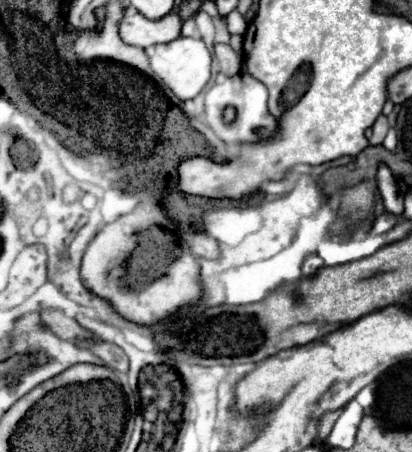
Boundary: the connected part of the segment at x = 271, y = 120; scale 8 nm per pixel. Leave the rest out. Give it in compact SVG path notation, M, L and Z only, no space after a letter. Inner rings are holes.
M240 72L232 78L224 78L222 82L214 84L206 92L206 122L214 130L214 134L228 142L228 144L244 144L244 142L266 142L274 138L280 130L280 124L276 124L276 116L268 110L268 88L260 84L260 80L248 76L248 72ZM226 106L236 108L236 120L232 124L222 122L222 112Z

